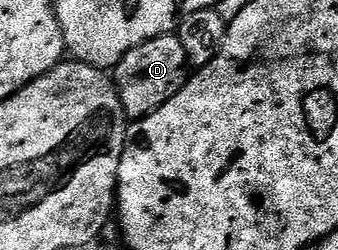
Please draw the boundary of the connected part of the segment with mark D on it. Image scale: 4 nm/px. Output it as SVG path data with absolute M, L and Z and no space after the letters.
M174 33L161 35L132 49L112 71L112 82L126 111L126 118L130 121L140 120L160 109L160 105L167 103L185 85L187 78L184 45Z

